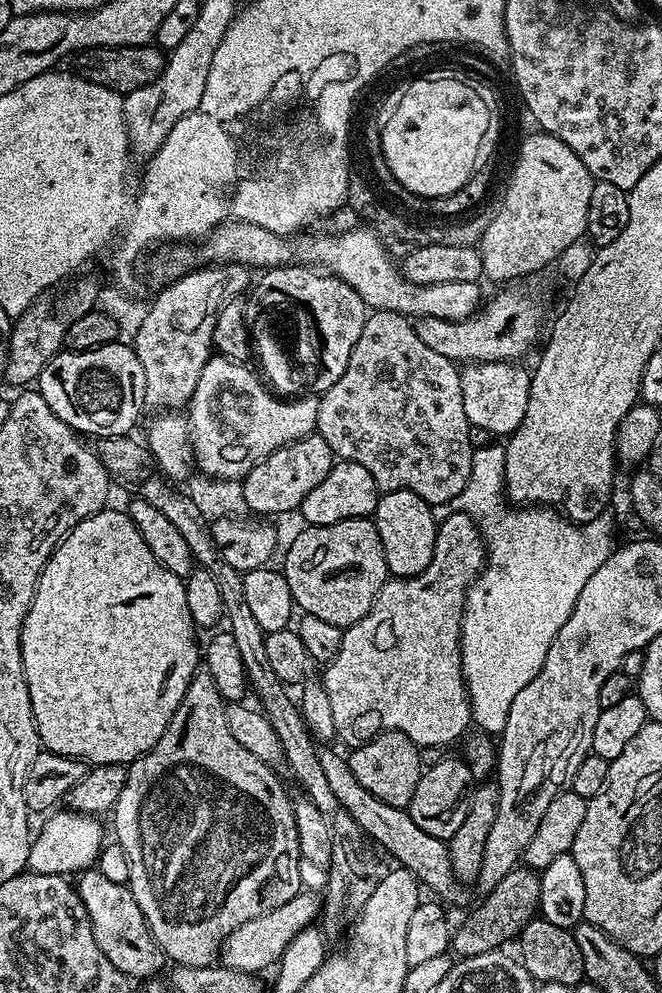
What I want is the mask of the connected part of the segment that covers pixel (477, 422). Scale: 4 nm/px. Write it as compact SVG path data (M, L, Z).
M507 360L481 364L468 362L463 365L460 373L462 406L473 429L481 428L484 432L493 432L496 435L493 437L507 438L520 425L526 414L532 378L527 367L525 369L516 367L520 366Z

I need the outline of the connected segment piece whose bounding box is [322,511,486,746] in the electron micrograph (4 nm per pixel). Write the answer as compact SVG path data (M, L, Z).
M449 511L447 515L448 517L445 520L441 519L439 521L430 566L426 566L426 570L422 570L420 576L389 578L382 586L382 590L378 594L374 606L366 614L366 618L362 618L351 624L349 628L343 629L338 650L331 660L323 665L324 676L322 675L322 683L326 694L330 698L330 706L334 706L336 735L341 741L344 739L348 746L365 744L368 740L374 739L380 732L386 731L402 731L406 734L406 737L412 739L419 746L425 746L425 744L452 744L456 739L459 741L469 731L469 729L467 730L468 724L470 728L473 723L472 704L468 700L468 688L464 685L464 666L460 662L460 629L464 623L464 599L469 586L472 585L473 580L484 568L486 549L484 538L480 535L476 521L470 519L464 512Z

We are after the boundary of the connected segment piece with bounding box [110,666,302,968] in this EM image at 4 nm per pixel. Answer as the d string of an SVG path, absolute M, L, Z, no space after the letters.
M203 666L197 667L190 686L174 718L170 718L162 738L158 738L158 742L145 756L139 756L127 765L126 786L122 786L122 794L118 794L118 802L110 813L112 824L116 827L115 843L120 844L122 850L126 850L126 858L130 858L130 878L127 885L132 889L134 898L146 918L148 929L152 931L152 937L156 940L156 945L164 951L165 957L173 965L181 968L186 966L209 967L219 957L224 939L234 930L238 930L242 922L250 922L250 918L264 916L270 910L290 902L290 898L300 895L302 891L302 885L300 885L302 861L293 801L288 800L288 794L280 785L279 778L271 772L273 769L256 758L254 754L250 754L250 751L246 750L230 734L229 727L226 726L225 705L226 702L218 694L218 686L214 686L214 677L210 674L210 670Z

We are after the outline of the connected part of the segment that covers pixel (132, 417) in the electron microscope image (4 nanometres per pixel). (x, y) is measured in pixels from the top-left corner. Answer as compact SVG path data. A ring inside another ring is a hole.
M120 343L85 352L61 350L42 370L38 381L40 396L46 398L46 406L77 434L91 438L129 435L140 412L145 411L146 373L142 370L142 362L138 362L135 347L128 345L127 348Z

